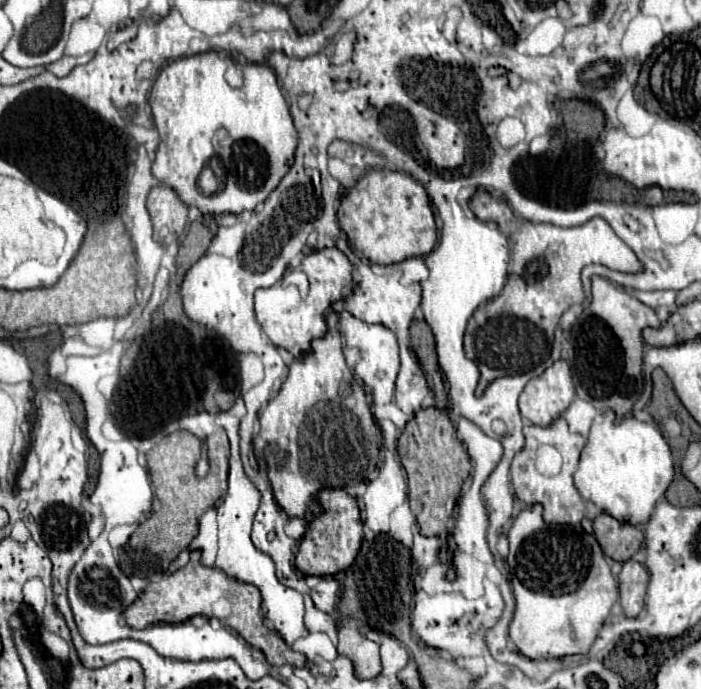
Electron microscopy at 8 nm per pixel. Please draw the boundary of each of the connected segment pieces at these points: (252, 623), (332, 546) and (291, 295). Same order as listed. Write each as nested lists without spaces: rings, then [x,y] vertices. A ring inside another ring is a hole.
[[[196,550],[190,554],[190,562],[184,568],[176,570],[172,576],[162,578],[160,582],[148,584],[144,588],[144,592],[138,594],[136,602],[124,610],[124,618],[126,618],[128,626],[132,626],[132,628],[146,628],[148,624],[158,624],[158,622],[170,622],[170,624],[184,622],[186,618],[196,616],[196,614],[208,616],[208,618],[214,616],[228,628],[236,630],[252,648],[258,648],[272,666],[290,664],[294,660],[294,656],[292,656],[294,652],[284,644],[284,640],[274,630],[268,630],[262,624],[260,602],[262,602],[262,598],[260,598],[260,592],[256,586],[238,582],[236,578],[228,578],[218,568],[202,566],[200,552]],[[220,598],[226,598],[226,605],[218,603]]]
[[[344,488],[334,490],[320,490],[316,500],[322,506],[322,512],[308,522],[308,530],[302,536],[298,554],[296,554],[296,568],[304,576],[334,576],[344,572],[354,562],[360,544],[362,544],[362,518],[356,498],[352,498]]]
[[[322,248],[306,254],[298,270],[302,270],[310,280],[310,292],[306,300],[302,300],[298,292],[292,292],[290,288],[284,288],[280,284],[274,284],[270,288],[258,288],[254,294],[254,312],[258,324],[276,346],[286,348],[294,358],[302,358],[302,352],[310,350],[310,342],[324,336],[324,312],[332,306],[332,302],[342,298],[344,286],[352,284],[352,264],[338,248]]]

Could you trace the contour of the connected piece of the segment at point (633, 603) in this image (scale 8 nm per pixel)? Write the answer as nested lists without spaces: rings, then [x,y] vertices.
[[[626,560],[618,574],[620,580],[620,604],[626,616],[634,618],[644,608],[644,596],[650,582],[648,570],[644,564],[636,560]]]

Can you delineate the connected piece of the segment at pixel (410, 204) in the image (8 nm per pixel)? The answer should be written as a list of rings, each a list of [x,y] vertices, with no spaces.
[[[368,170],[354,188],[350,188],[338,208],[338,222],[340,228],[346,232],[350,244],[354,250],[362,252],[372,264],[396,264],[412,256],[426,256],[436,244],[436,224],[434,214],[430,208],[428,194],[420,182],[416,182],[412,176],[396,170]]]

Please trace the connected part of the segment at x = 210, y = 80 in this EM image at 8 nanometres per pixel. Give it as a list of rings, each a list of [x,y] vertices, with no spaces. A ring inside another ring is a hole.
[[[220,52],[178,58],[162,68],[148,98],[154,124],[160,136],[156,158],[152,162],[152,174],[160,182],[170,186],[182,198],[184,204],[196,206],[202,214],[226,214],[226,212],[240,214],[244,210],[254,210],[280,184],[280,180],[284,178],[294,160],[294,150],[298,144],[292,116],[278,86],[278,80],[274,76],[274,70],[260,64],[242,64],[240,70],[244,74],[244,84],[240,88],[230,88],[224,78],[226,68],[230,64],[232,60]],[[220,128],[226,130],[226,136],[220,140],[218,146],[214,146],[212,138],[214,132]],[[214,160],[220,162],[220,172],[216,172],[220,188],[214,194],[206,196],[198,186],[198,178],[202,168]]]

